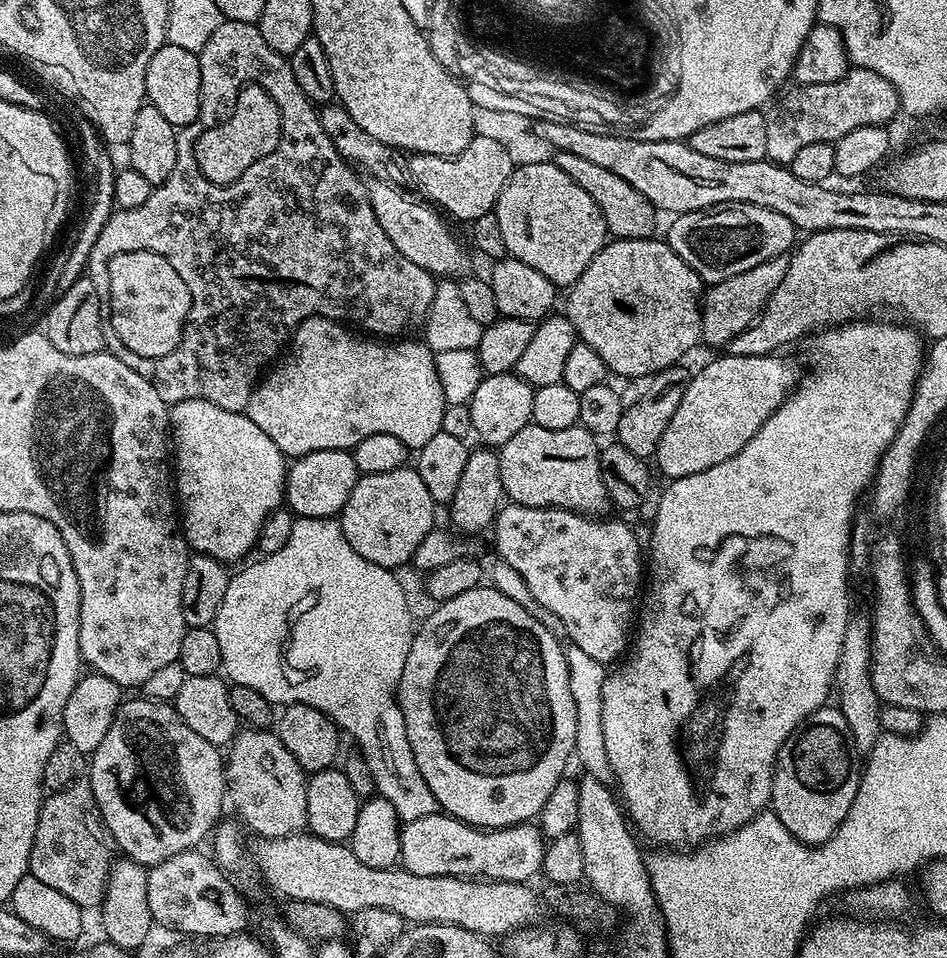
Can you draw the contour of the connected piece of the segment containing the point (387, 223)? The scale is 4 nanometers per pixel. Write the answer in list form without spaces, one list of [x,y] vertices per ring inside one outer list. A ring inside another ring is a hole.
[[[369,179],[366,187],[368,201],[378,218],[378,224],[382,226],[382,230],[386,230],[386,238],[390,238],[394,246],[398,246],[398,254],[410,258],[414,266],[422,266],[422,270],[431,272],[437,278],[463,278],[473,271],[466,244],[464,249],[463,242],[452,233],[451,226],[447,224],[449,221],[440,220],[441,213],[431,203],[415,195],[412,197],[411,191],[390,184],[387,180]]]

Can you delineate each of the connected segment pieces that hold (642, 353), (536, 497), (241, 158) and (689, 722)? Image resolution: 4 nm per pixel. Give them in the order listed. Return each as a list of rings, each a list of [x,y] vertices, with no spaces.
[[[653,238],[651,240],[617,240],[605,243],[604,249],[598,254],[594,254],[594,258],[590,262],[590,266],[586,266],[586,270],[582,270],[582,274],[577,278],[576,283],[571,285],[568,296],[568,309],[566,315],[574,326],[577,337],[583,343],[594,346],[594,350],[602,357],[602,362],[606,362],[609,373],[615,376],[629,376],[630,379],[636,380],[639,376],[643,378],[651,378],[657,372],[666,370],[673,366],[679,365],[680,360],[695,344],[701,343],[700,339],[700,305],[702,303],[702,281],[700,275],[694,270],[690,270],[690,266],[686,266],[686,262],[682,262],[682,258],[678,258],[678,254],[674,254],[674,250],[663,239]]]
[[[526,422],[510,442],[499,445],[502,466],[502,486],[509,501],[521,504],[525,510],[533,508],[566,508],[581,514],[600,514],[610,501],[606,486],[602,486],[600,473],[600,449],[597,437],[579,426],[566,430],[546,430],[537,424]]]
[[[248,84],[239,92],[235,102],[235,108],[227,119],[216,127],[205,129],[193,145],[195,160],[198,162],[199,170],[210,182],[225,186],[232,184],[241,177],[258,160],[265,157],[277,148],[281,139],[281,114],[277,103],[270,98],[266,90],[262,90],[257,84]]]
[[[868,322],[837,324],[815,333],[808,348],[808,373],[799,377],[782,406],[774,410],[766,422],[762,422],[762,430],[758,430],[758,434],[754,434],[754,438],[750,438],[750,442],[746,442],[734,458],[726,458],[726,462],[718,462],[718,466],[710,466],[710,470],[702,470],[702,474],[690,474],[671,481],[656,504],[656,521],[652,524],[652,560],[656,563],[656,573],[652,576],[652,585],[649,588],[647,585],[643,593],[630,651],[617,672],[612,670],[607,673],[602,686],[602,735],[614,784],[631,827],[637,833],[640,831],[650,843],[656,844],[652,846],[691,850],[741,828],[759,812],[765,811],[772,799],[772,775],[776,769],[778,750],[782,750],[784,743],[808,719],[809,714],[829,703],[838,654],[842,654],[842,638],[850,619],[848,564],[854,531],[852,515],[856,512],[860,495],[869,491],[880,459],[894,442],[894,436],[906,418],[926,361],[926,344],[923,344],[925,341],[917,329],[903,322],[864,323]]]

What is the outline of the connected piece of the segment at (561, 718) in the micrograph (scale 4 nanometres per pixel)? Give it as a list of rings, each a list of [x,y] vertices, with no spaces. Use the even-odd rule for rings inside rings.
[[[481,586],[474,590],[466,590],[466,594],[458,594],[458,598],[450,598],[443,602],[437,603],[436,608],[424,620],[424,625],[415,629],[412,637],[412,645],[410,646],[410,654],[406,658],[406,666],[402,670],[402,678],[400,679],[400,691],[398,699],[400,702],[400,713],[406,722],[406,738],[410,738],[410,750],[414,750],[414,762],[418,762],[418,770],[422,774],[422,778],[426,778],[426,786],[430,786],[430,794],[434,794],[437,805],[445,813],[460,820],[464,824],[470,824],[474,828],[481,830],[499,830],[502,828],[509,828],[515,824],[526,824],[535,821],[540,815],[542,806],[546,806],[546,798],[550,798],[550,790],[554,790],[554,786],[558,786],[558,782],[565,779],[568,768],[568,759],[572,760],[574,756],[575,746],[575,706],[574,697],[570,692],[570,674],[568,673],[567,658],[565,656],[565,645],[560,645],[556,641],[556,636],[539,620],[536,616],[531,616],[533,613],[529,609],[522,607],[518,602],[514,602],[514,598],[510,598],[506,594],[500,592],[499,587]]]

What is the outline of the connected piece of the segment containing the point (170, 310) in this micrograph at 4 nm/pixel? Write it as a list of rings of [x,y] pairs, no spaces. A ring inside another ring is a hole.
[[[152,251],[124,252],[109,261],[108,325],[139,357],[165,357],[181,341],[189,316],[191,294],[178,271],[164,256]]]

